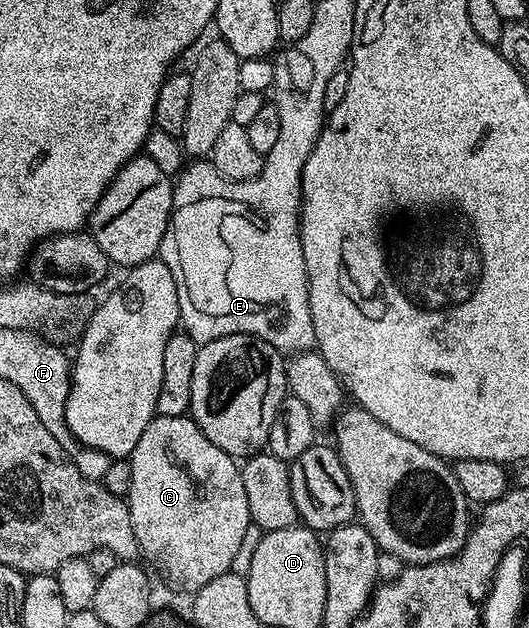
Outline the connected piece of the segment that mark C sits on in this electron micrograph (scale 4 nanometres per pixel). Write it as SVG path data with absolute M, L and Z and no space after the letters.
M157 415L146 431L142 431L142 439L138 439L134 447L130 464L130 491L126 500L136 542L145 557L143 560L153 561L170 584L189 591L206 587L210 579L218 579L218 575L229 572L234 555L238 555L238 547L242 547L246 527L253 524L237 458L222 451L222 447L214 447L191 416Z

